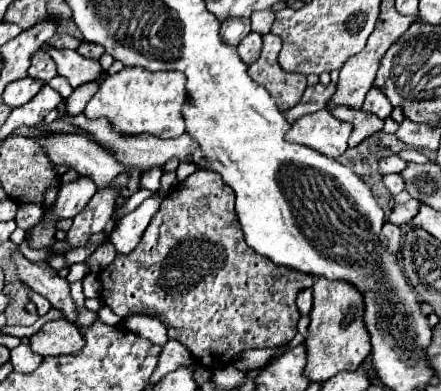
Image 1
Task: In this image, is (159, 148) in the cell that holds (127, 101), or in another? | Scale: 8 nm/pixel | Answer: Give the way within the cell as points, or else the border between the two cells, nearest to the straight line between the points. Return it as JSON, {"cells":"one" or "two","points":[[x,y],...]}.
{"cells":"two","points":[[83,114],[88,119],[108,119],[109,126],[112,126],[112,129],[120,135],[150,134],[160,139],[169,139],[180,137],[185,132]]}

